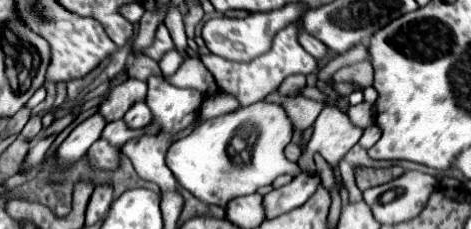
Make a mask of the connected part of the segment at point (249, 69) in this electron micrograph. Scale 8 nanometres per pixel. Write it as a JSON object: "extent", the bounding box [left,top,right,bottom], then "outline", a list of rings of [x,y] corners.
{"extent":[200,24,317,106],"outline":[[[295,24],[279,30],[279,34],[275,34],[275,38],[273,38],[271,50],[267,54],[251,60],[251,62],[229,62],[229,60],[212,53],[200,55],[200,60],[213,74],[219,92],[231,94],[241,106],[249,106],[249,104],[259,102],[259,100],[267,98],[269,94],[277,92],[277,88],[281,86],[281,82],[287,76],[311,74],[317,68],[317,60],[309,52],[305,52],[305,48],[297,40],[297,34],[299,34],[299,30]]]}

